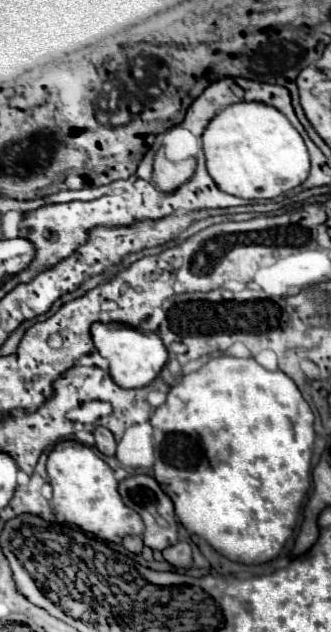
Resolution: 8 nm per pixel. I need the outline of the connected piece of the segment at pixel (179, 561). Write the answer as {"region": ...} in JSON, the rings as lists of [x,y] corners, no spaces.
{"region":[[[180,541],[180,543],[176,543],[176,545],[168,547],[168,549],[164,549],[162,555],[174,567],[180,567],[180,569],[190,569],[192,567],[192,549],[184,541]]]}

